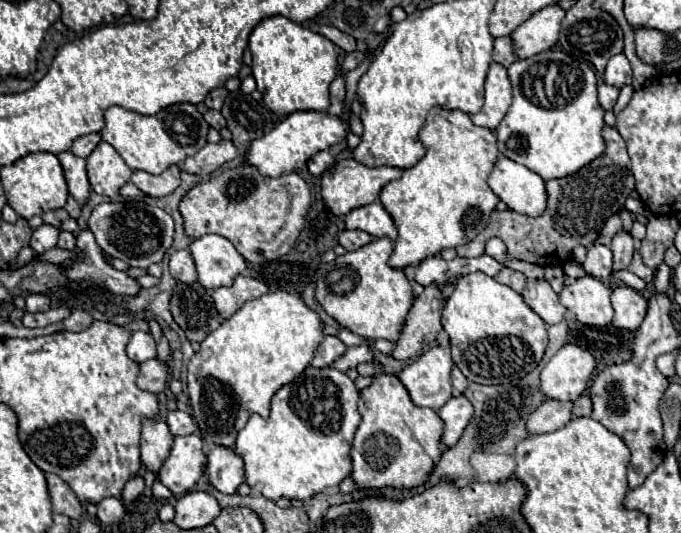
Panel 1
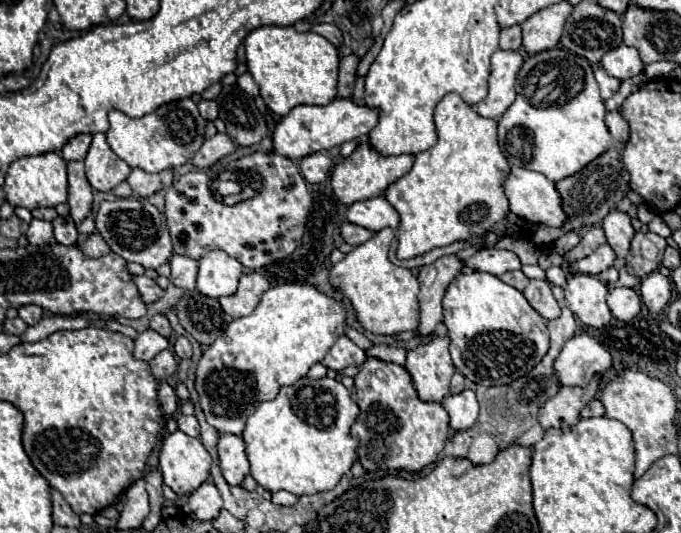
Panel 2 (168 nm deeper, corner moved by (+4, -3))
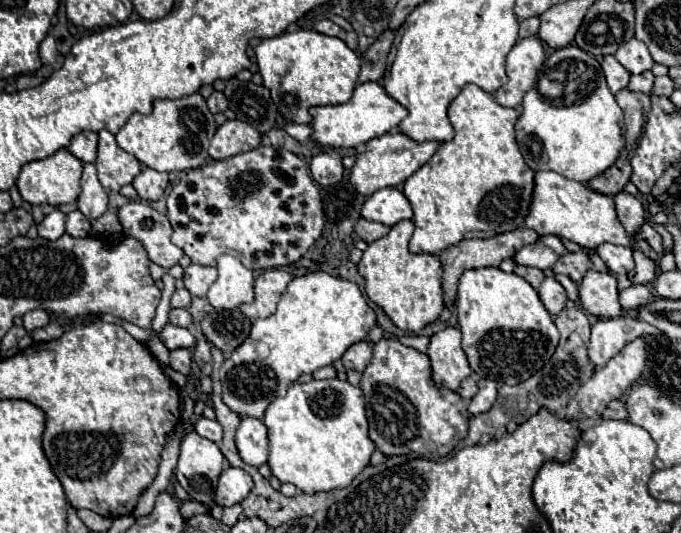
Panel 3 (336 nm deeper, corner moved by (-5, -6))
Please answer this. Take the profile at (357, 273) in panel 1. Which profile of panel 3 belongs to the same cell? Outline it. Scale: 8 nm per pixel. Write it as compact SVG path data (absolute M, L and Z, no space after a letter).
M401 220L389 230L387 236L369 244L361 262L357 264L357 270L365 280L369 300L373 300L389 316L389 320L405 332L419 332L423 326L433 324L443 310L441 262L437 256L411 254L407 250L413 230L413 220Z

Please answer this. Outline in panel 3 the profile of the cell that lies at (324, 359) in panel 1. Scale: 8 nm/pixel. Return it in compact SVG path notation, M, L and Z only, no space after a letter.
M361 340L361 342L357 342L357 344L353 344L353 346L349 346L345 350L345 356L341 358L341 362L343 362L345 368L353 368L353 370L363 372L365 366L369 364L371 356L373 356L371 344L367 344L365 340Z

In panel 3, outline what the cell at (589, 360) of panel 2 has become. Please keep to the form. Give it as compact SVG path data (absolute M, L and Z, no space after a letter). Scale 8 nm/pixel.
M619 316L611 320L597 320L591 328L591 340L589 340L589 362L595 368L601 368L629 344L629 340L635 340L641 334L657 334L663 336L663 332L657 332L647 322L633 320L629 316Z

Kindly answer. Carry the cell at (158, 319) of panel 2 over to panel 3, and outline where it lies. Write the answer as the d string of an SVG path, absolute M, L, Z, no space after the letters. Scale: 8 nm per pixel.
M175 308L175 310L169 312L169 322L177 324L179 328L187 328L193 320L191 320L191 316L189 316L189 312L185 308Z

